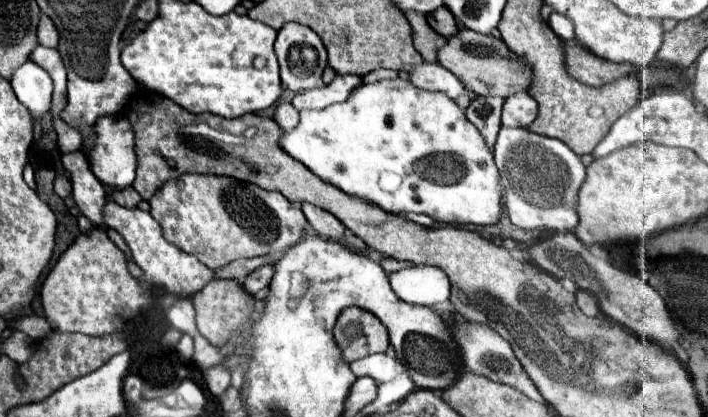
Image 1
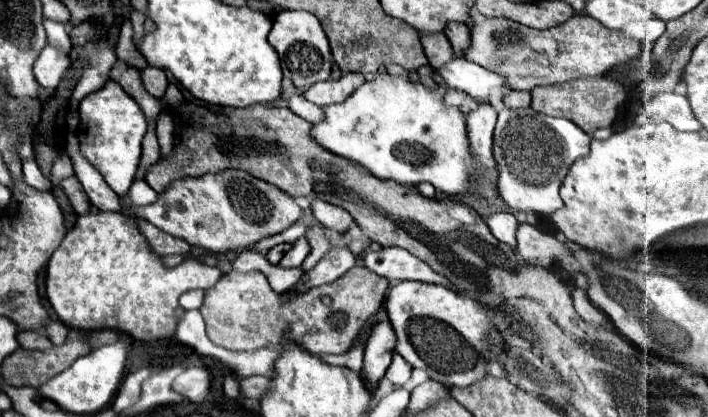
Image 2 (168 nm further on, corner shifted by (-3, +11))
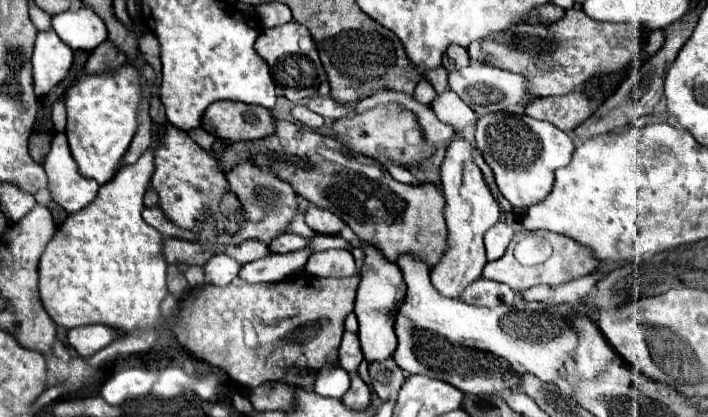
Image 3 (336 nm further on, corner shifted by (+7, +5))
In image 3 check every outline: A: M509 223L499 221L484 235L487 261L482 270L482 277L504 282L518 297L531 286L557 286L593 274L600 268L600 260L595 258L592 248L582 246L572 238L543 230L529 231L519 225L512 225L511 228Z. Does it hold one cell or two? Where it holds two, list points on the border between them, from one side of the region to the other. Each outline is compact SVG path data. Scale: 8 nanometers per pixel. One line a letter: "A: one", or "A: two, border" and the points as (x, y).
A: two, border (515, 226), (514, 234), (502, 254), (496, 259), (487, 261)

